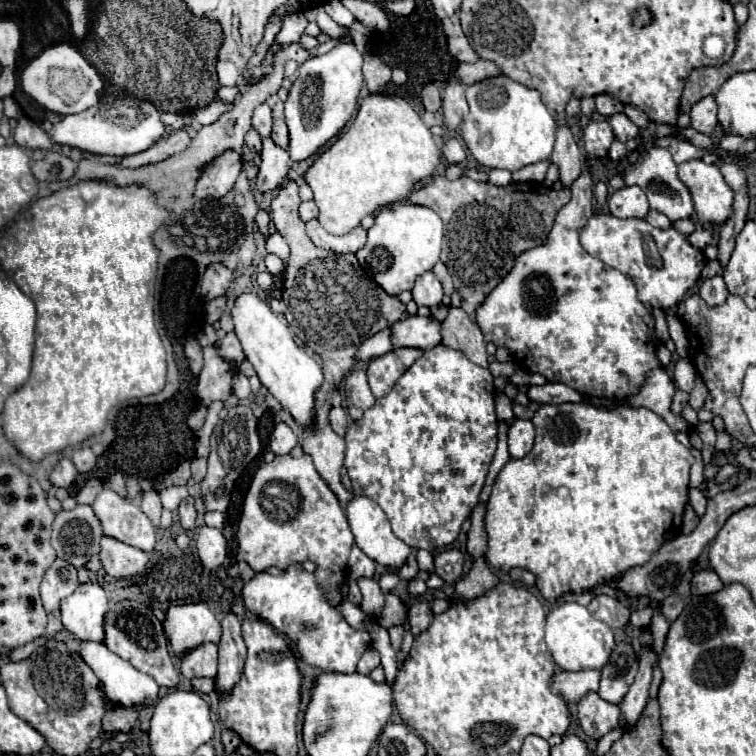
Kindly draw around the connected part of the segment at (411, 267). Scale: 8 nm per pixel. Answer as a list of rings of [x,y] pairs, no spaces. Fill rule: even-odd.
[[[409,200],[405,202],[395,202],[391,206],[385,206],[377,218],[375,224],[369,228],[369,238],[367,244],[357,252],[357,260],[363,266],[365,272],[369,272],[373,276],[373,280],[391,296],[397,296],[403,290],[411,290],[413,282],[417,276],[421,276],[423,272],[431,270],[437,262],[439,262],[439,254],[441,254],[441,244],[443,244],[443,222],[439,218],[439,214],[427,206],[417,206],[411,204]]]

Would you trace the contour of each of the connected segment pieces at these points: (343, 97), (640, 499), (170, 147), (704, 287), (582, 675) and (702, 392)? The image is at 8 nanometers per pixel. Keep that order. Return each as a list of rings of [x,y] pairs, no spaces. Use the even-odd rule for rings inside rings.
[[[339,44],[327,54],[307,58],[291,84],[285,100],[285,120],[289,126],[289,156],[293,162],[309,158],[315,150],[323,148],[341,128],[349,122],[357,108],[359,90],[363,86],[361,74],[363,56],[353,44]]]
[[[543,404],[533,420],[537,436],[535,446],[525,458],[511,458],[501,472],[497,474],[497,480],[493,484],[489,502],[487,502],[487,514],[485,514],[485,530],[487,530],[487,552],[485,558],[493,568],[509,572],[511,568],[527,568],[537,578],[537,588],[543,592],[545,600],[555,600],[569,592],[593,592],[599,586],[613,580],[613,576],[621,576],[625,568],[635,568],[637,564],[647,564],[649,556],[661,548],[667,540],[673,536],[667,534],[679,534],[681,530],[681,518],[683,510],[687,506],[687,490],[689,490],[689,470],[693,464],[693,454],[675,438],[673,430],[651,410],[647,408],[597,408],[591,404]]]
[[[175,130],[175,136],[167,136],[167,140],[159,140],[153,146],[149,146],[147,150],[135,154],[135,156],[127,156],[119,162],[119,166],[129,166],[129,168],[137,168],[143,164],[151,164],[151,162],[159,162],[167,156],[173,156],[177,152],[183,152],[189,146],[191,138],[185,130]]]
[[[713,276],[713,278],[707,278],[701,282],[699,286],[699,296],[709,304],[709,306],[721,306],[725,304],[727,296],[729,296],[729,290],[723,282],[723,276]]]
[[[579,670],[579,672],[555,672],[553,690],[563,694],[567,702],[581,700],[589,690],[599,688],[601,670]]]
[[[697,376],[695,388],[693,388],[693,392],[689,394],[689,404],[691,404],[691,408],[693,408],[693,410],[699,410],[699,408],[702,408],[708,394],[709,390],[705,388],[703,378],[701,378],[701,376]]]

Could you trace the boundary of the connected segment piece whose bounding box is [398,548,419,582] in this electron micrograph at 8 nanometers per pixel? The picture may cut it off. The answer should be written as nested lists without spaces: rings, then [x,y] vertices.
[[[411,548],[411,554],[407,559],[407,562],[403,565],[403,567],[399,570],[399,578],[401,580],[405,580],[405,582],[411,582],[415,576],[419,573],[418,564],[416,561],[417,551],[414,548]]]

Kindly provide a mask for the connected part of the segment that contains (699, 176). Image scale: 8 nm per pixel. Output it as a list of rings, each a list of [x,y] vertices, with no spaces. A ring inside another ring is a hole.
[[[687,160],[679,164],[679,176],[691,190],[695,212],[701,222],[725,222],[729,218],[733,190],[715,164]]]

